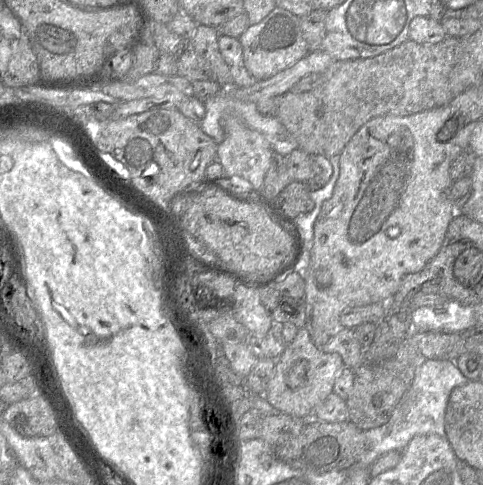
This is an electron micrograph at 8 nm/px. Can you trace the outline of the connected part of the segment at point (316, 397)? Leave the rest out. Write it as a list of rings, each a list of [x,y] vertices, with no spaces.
[[[305,327],[298,329],[294,340],[287,344],[276,359],[274,373],[268,383],[264,397],[268,403],[282,414],[300,419],[313,418],[314,408],[333,393],[337,374],[344,368],[339,354],[325,353],[313,343]]]

